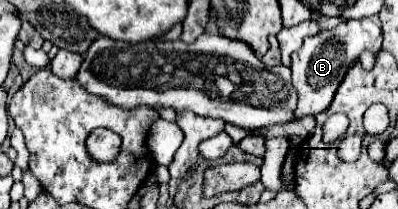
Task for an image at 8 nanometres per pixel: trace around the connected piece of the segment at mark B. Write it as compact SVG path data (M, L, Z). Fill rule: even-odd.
M376 16L362 18L362 20L348 20L344 24L338 24L336 30L320 30L316 36L310 36L302 42L302 46L296 50L292 58L292 82L298 90L298 108L296 116L316 116L318 112L326 110L346 76L348 68L360 58L364 50L378 52L382 46L382 32L380 22Z

